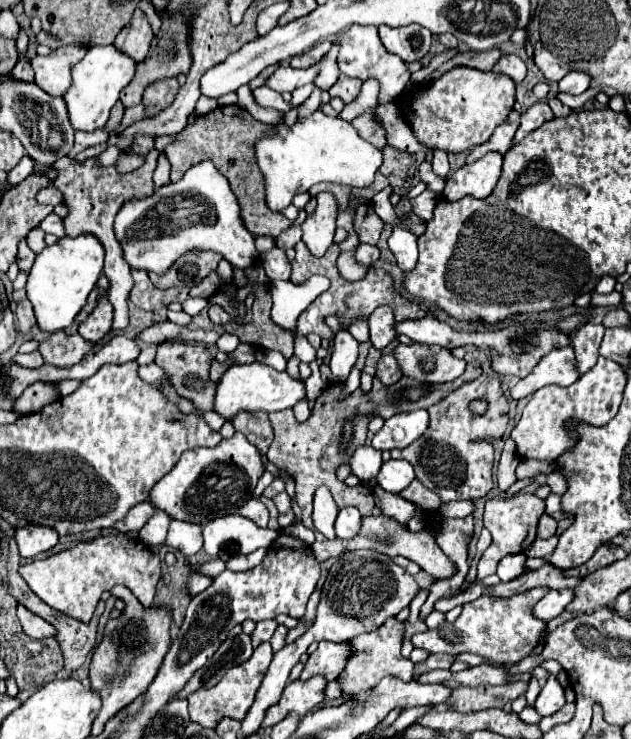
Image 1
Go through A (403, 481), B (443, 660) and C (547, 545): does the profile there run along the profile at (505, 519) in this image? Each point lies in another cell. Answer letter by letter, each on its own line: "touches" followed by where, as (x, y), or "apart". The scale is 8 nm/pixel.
A: apart
B: apart
C: touches (530, 544)

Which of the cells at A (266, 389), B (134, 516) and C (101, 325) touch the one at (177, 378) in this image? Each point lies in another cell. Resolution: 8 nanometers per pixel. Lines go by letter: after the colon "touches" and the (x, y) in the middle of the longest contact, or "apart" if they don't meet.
A: touches (214, 396)
B: apart
C: apart

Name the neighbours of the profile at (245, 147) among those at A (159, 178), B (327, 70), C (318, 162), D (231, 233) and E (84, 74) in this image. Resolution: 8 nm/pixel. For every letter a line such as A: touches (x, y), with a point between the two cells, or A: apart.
A: touches (169, 164)
B: apart
C: touches (262, 176)
D: touches (228, 185)
E: apart

